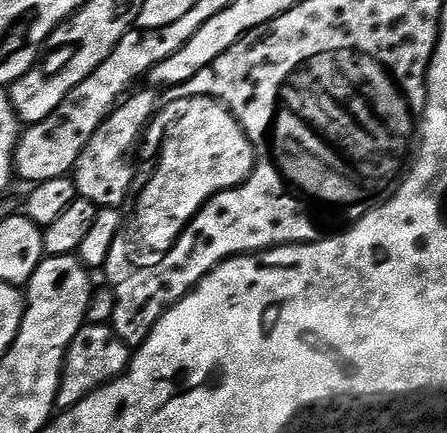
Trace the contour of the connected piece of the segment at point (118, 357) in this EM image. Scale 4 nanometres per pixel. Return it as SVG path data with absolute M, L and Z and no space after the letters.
M84 323L83 329L75 335L63 359L59 393L55 399L56 409L66 410L77 406L77 402L81 402L99 388L104 388L109 381L122 376L131 364L132 355L132 349L128 348L125 342L121 342L110 324Z

